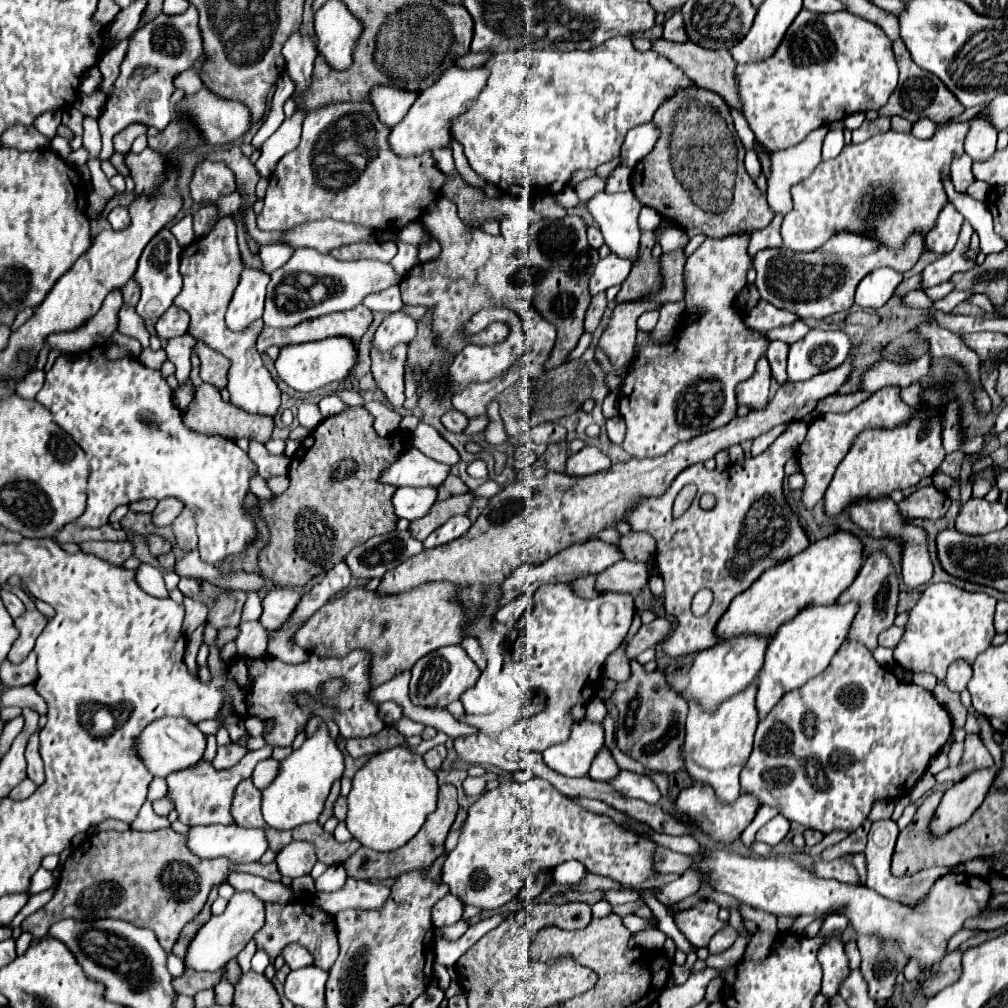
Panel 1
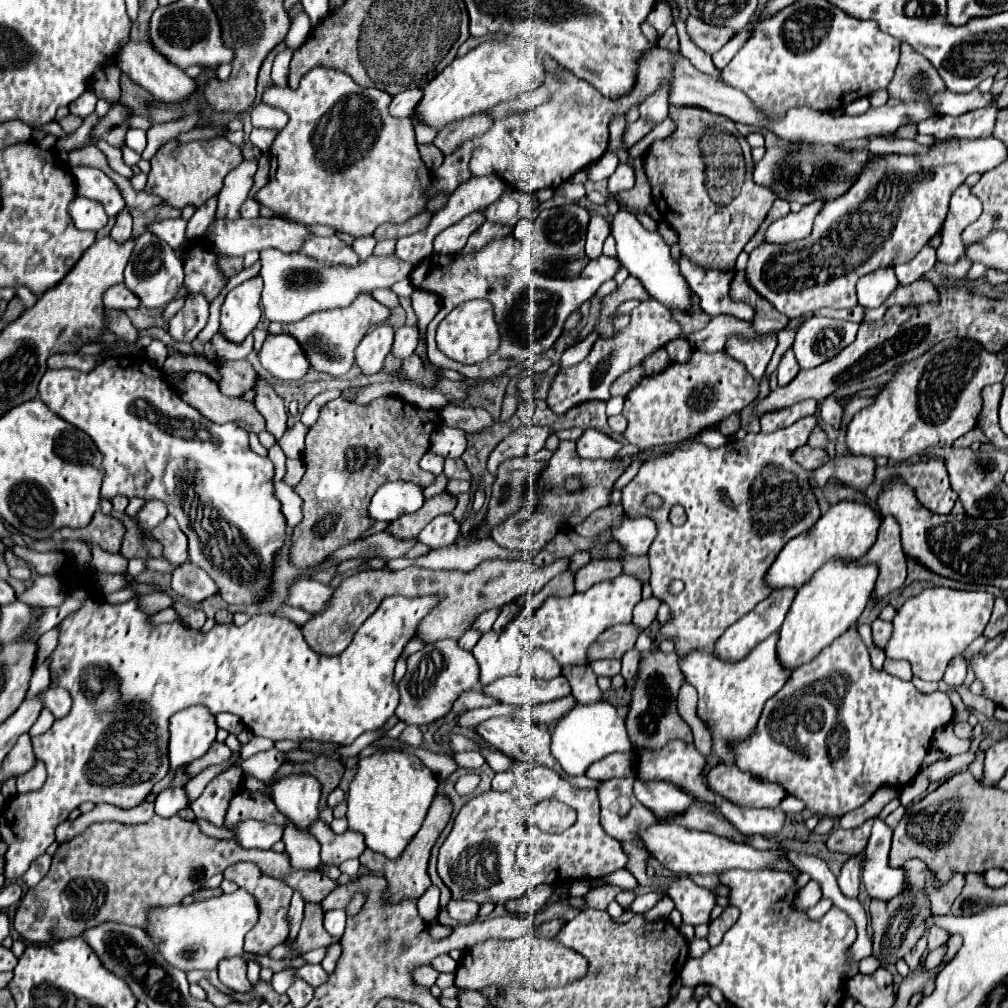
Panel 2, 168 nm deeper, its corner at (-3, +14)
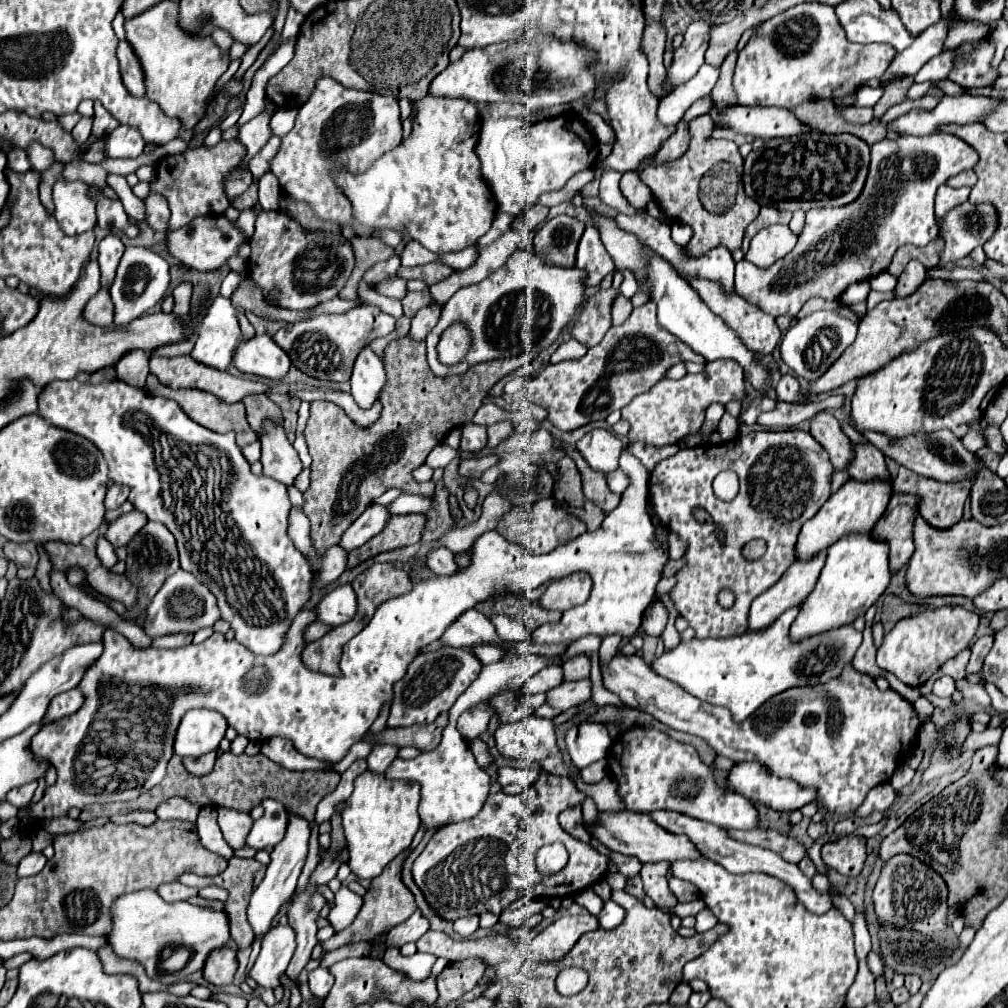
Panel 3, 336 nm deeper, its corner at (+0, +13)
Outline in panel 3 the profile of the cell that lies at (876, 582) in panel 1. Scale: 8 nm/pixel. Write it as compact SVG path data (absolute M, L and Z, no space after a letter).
M893 493L887 511L875 523L871 535L889 543L891 573L903 567L913 555L913 511L919 511L917 497Z

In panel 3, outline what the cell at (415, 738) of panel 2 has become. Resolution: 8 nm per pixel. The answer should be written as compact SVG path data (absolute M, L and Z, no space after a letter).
M375 745L367 757L367 771L381 773L397 757L397 747L393 745Z

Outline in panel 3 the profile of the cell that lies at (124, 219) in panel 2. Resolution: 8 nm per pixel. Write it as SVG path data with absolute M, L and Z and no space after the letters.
M107 235L99 243L99 267L101 267L101 289L109 289L115 279L115 271L119 267L119 259L125 251L125 245L117 235Z

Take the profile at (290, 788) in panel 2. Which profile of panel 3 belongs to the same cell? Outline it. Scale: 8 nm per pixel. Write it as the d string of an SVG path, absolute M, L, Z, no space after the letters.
M289 815L289 827L287 827L287 835L285 839L273 849L271 853L271 863L265 871L263 881L259 883L259 887L253 891L251 899L249 899L249 907L247 907L247 919L249 925L253 929L255 939L263 937L265 933L269 933L273 917L279 913L281 905L285 901L289 901L289 897L293 895L295 887L297 887L297 879L301 875L301 869L305 865L305 857L307 857L307 841L309 841L309 823L297 815Z

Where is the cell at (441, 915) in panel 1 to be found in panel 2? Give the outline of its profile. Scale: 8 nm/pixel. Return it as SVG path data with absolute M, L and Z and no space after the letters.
M450 900L446 906L448 914L460 922L472 922L478 916L478 904L472 900Z

